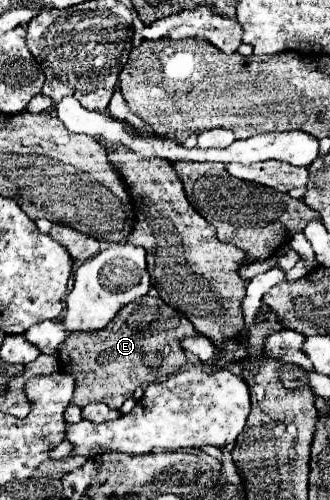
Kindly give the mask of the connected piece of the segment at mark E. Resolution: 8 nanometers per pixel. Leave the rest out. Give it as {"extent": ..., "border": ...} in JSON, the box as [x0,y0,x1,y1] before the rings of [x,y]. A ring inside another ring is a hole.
{"extent":[58,294,196,410],"border":[[[150,294],[122,306],[118,316],[98,332],[72,332],[58,350],[62,370],[76,382],[72,404],[84,408],[90,402],[104,402],[118,410],[138,386],[162,382],[186,366],[186,350],[180,342],[196,334],[186,316]]]}

